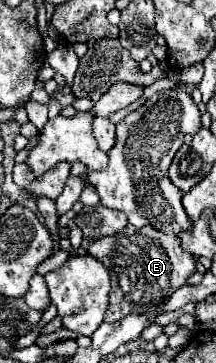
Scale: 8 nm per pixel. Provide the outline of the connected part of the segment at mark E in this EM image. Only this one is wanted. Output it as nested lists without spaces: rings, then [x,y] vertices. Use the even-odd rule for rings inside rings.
[[[127,225],[117,235],[93,241],[87,253],[99,259],[111,275],[109,307],[105,311],[107,323],[117,323],[131,313],[159,311],[159,307],[163,307],[163,303],[167,301],[167,295],[171,295],[171,291],[177,291],[177,287],[183,287],[187,277],[197,271],[195,259],[191,253],[183,251],[181,239],[159,233],[153,227],[135,229]]]

